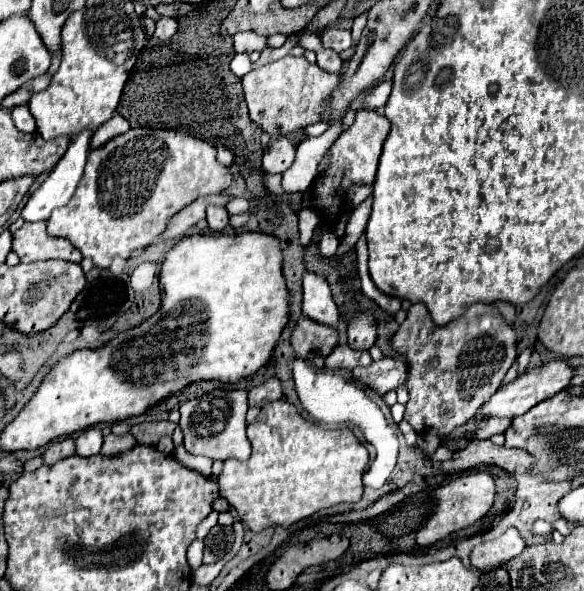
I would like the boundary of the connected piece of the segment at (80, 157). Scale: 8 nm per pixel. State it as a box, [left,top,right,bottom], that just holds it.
[22,130,92,222]

